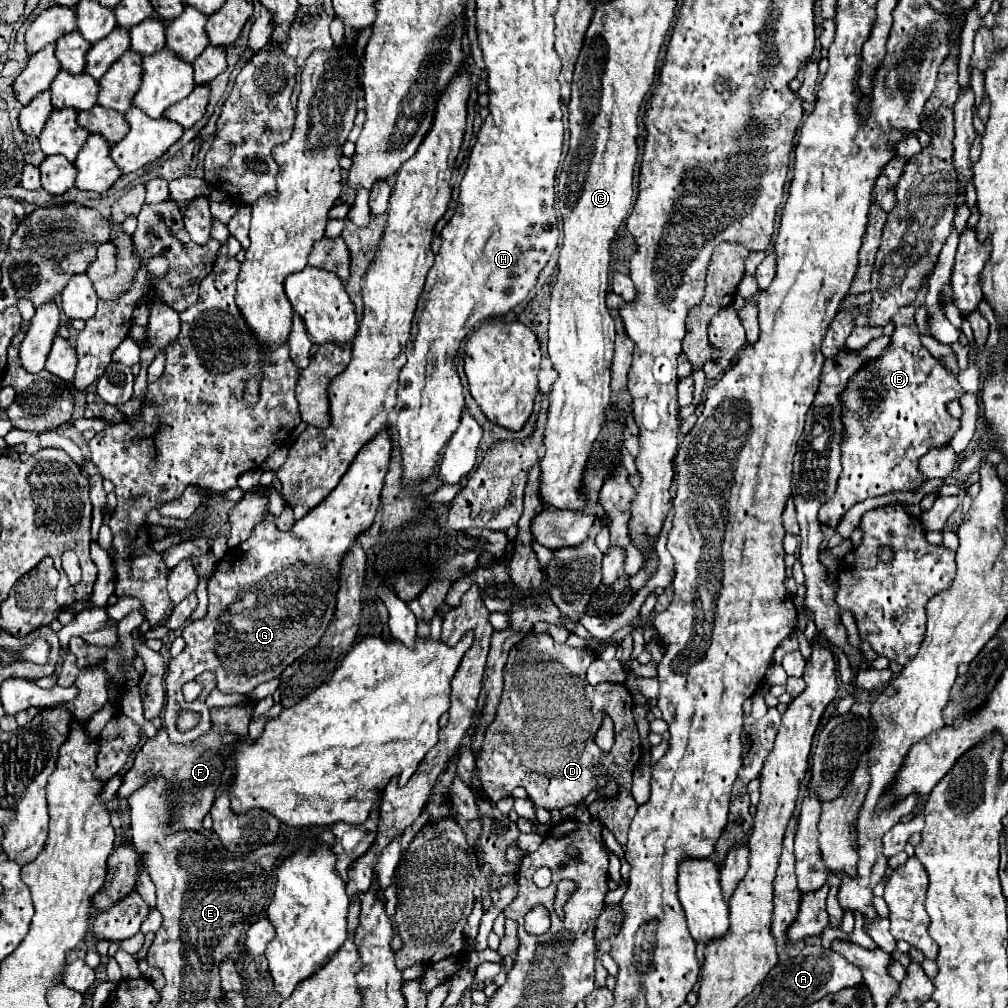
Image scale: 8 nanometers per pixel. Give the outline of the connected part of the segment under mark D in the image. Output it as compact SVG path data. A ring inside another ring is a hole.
M524 637L522 641L518 641L510 653L508 653L508 661L504 665L504 693L502 693L502 701L500 701L500 707L498 707L498 715L494 719L494 723L488 727L486 731L486 739L484 739L484 745L482 745L482 751L478 755L478 775L480 775L480 781L482 781L482 787L484 787L484 793L490 797L490 801L498 803L502 797L508 797L512 793L514 787L524 787L526 793L528 793L528 799L536 805L536 807L544 807L548 811L552 809L562 809L562 807L568 807L568 805L576 805L580 803L586 795L590 795L596 787L598 787L598 777L600 775L610 775L616 779L616 783L620 785L620 795L614 799L614 801L606 801L604 803L604 825L614 833L616 841L624 847L626 843L626 833L628 833L628 825L632 821L632 817L636 815L636 809L638 809L638 803L634 801L632 797L632 771L636 767L636 763L640 761L642 757L642 745L640 745L640 737L638 737L638 729L636 729L636 723L634 723L634 717L632 717L632 695L630 691L620 685L620 683L598 683L598 685L590 685L586 683L586 669L588 665L596 659L596 653L592 653L590 649L586 647L568 647L568 645L556 645L552 639L548 637ZM602 711L606 711L612 719L614 719L614 727L616 727L616 743L612 747L610 753L604 753L598 749L598 745L594 743L594 735L602 723Z

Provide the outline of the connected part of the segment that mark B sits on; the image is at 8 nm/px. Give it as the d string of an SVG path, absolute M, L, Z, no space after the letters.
M928 279L922 283L914 303L904 305L894 317L894 333L890 345L870 365L858 369L842 391L842 473L836 495L822 505L818 521L836 529L846 511L868 497L890 491L916 491L926 477L918 469L918 461L934 447L948 445L960 429L960 421L952 419L946 403L962 397L962 387L938 359L934 359L920 341L916 325L916 309L926 307Z

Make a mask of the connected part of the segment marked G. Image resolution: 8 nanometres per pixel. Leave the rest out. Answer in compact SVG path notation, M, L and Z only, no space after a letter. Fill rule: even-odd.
M382 429L352 461L348 473L340 479L338 487L306 517L298 519L290 531L276 529L274 523L264 521L260 523L252 537L238 545L238 549L230 549L226 559L222 557L218 563L216 573L208 581L208 615L202 621L188 623L182 629L182 637L186 639L184 651L170 659L168 677L166 677L166 707L164 707L164 727L174 743L194 741L196 737L204 735L210 727L210 711L206 705L188 705L182 695L182 685L192 681L196 675L204 671L216 673L216 683L222 693L238 693L246 695L254 691L260 683L278 677L288 665L300 659L308 649L316 647L320 637L324 635L326 627L334 619L336 609L336 591L338 591L338 577L340 577L340 561L350 549L350 545L372 525L376 517L376 509L380 503L380 491L384 485L384 477L388 471L388 461L392 453L390 433ZM182 711L194 711L200 715L200 721L190 731L178 729L178 715Z

